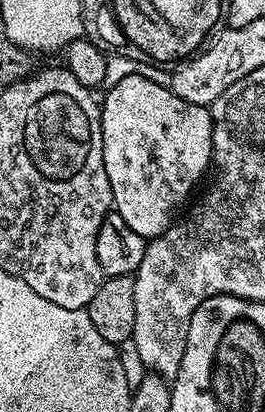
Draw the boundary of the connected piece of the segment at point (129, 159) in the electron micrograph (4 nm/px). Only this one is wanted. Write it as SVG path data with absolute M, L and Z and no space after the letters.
M134 73L125 79L121 79L116 85L110 86L106 92L107 98L102 98L99 118L101 119L101 139L103 140L105 175L109 175L109 187L111 188L114 212L119 213L121 219L125 219L125 223L129 223L129 227L133 227L133 231L137 231L137 235L141 235L145 239L159 237L176 220L177 214L180 212L178 209L182 207L183 200L194 191L195 184L203 177L203 172L205 172L206 169L208 172L208 169L212 166L211 148L213 147L213 123L211 122L210 108L206 105L189 103L185 99L178 97L167 85L158 85L153 79L143 77L139 73Z

